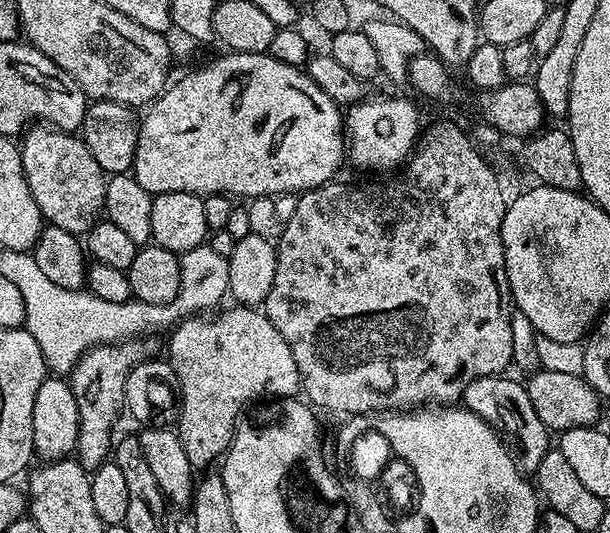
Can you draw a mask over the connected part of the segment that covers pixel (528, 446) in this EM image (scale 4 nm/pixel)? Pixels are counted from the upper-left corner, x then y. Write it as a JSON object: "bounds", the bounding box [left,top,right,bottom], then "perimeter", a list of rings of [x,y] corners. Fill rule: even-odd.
{"bounds":[461,374,553,474],"perimeter":[[[503,374],[477,378],[465,386],[461,400],[468,412],[480,416],[489,427],[499,433],[519,471],[534,474],[541,466],[541,458],[545,458],[552,447],[553,440],[541,418],[537,418],[537,410],[533,410],[533,402],[529,402],[526,387],[520,381],[518,384],[515,380],[506,380],[507,378]]]}

